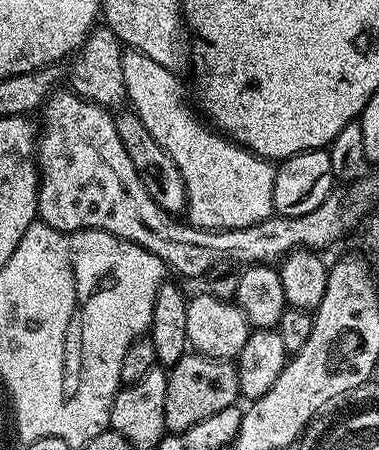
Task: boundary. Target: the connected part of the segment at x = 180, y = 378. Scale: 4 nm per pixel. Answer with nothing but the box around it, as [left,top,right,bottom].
[163,353,241,433]

